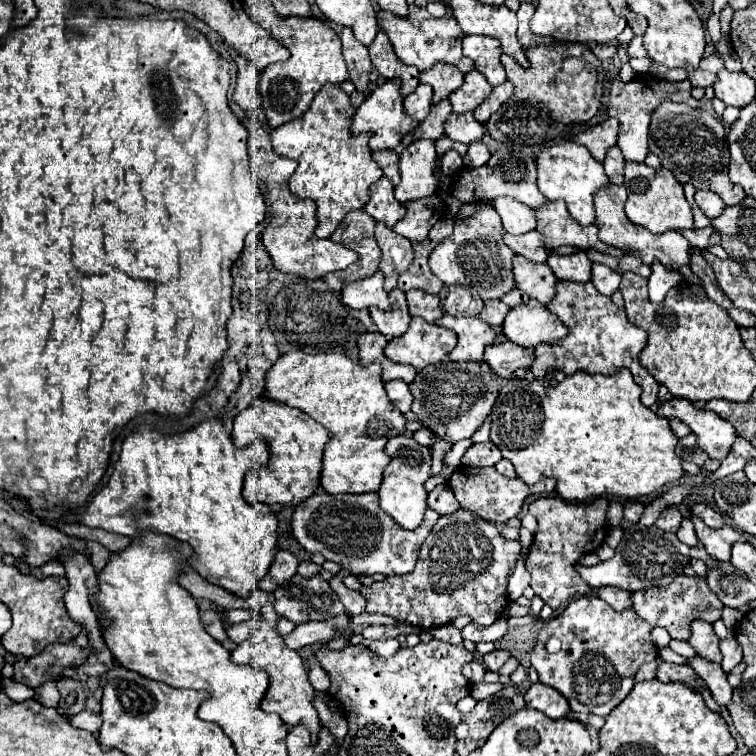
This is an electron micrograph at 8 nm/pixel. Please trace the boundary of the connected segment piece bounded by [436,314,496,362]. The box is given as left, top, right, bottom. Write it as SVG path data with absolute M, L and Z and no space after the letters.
M444 314L440 320L436 320L436 324L454 330L458 336L456 348L448 354L448 358L454 362L482 360L484 348L496 342L494 330L488 324L484 324L480 318L454 318Z

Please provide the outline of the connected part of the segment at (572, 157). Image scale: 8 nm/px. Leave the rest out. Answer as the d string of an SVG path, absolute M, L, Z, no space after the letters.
M564 142L550 146L542 150L536 158L538 166L538 188L546 196L546 200L564 200L568 206L568 212L576 222L588 226L594 222L594 192L610 184L604 166L590 156L590 152L576 144L576 142Z

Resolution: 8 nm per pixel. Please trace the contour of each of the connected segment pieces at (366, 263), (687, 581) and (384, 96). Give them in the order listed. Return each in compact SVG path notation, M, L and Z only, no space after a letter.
M364 210L348 212L330 238L358 254L358 280L378 270L380 248L374 240L374 220Z
M680 574L680 576L676 576L676 580L672 580L672 584L664 586L664 588L648 588L644 592L634 592L632 608L648 624L666 628L672 638L688 640L692 620L702 619L712 624L721 618L724 604L708 590L708 586L702 578L698 578L698 576L688 578L688 576Z
M392 78L392 80L386 80L384 84L380 84L364 102L362 106L356 110L354 118L352 118L352 134L362 134L362 132L372 132L370 136L370 148L372 150L394 150L398 148L400 140L404 134L412 132L420 122L418 120L412 120L406 112L404 112L404 106L402 106L402 94L400 94L400 80Z

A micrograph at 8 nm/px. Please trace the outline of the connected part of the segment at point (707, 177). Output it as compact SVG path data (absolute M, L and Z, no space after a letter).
M664 102L652 112L650 152L654 152L662 166L672 170L680 184L692 184L702 190L716 192L724 204L740 204L744 200L744 190L728 180L728 142L722 122L704 108L686 108L678 102Z

